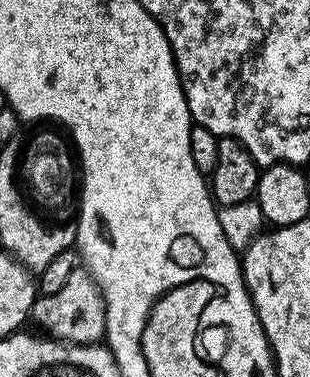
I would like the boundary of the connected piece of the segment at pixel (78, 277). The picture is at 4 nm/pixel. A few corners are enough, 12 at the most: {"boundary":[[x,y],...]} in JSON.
{"boundary":[[74,270],[54,295],[37,296],[37,330],[70,345],[106,337],[104,296]]}

